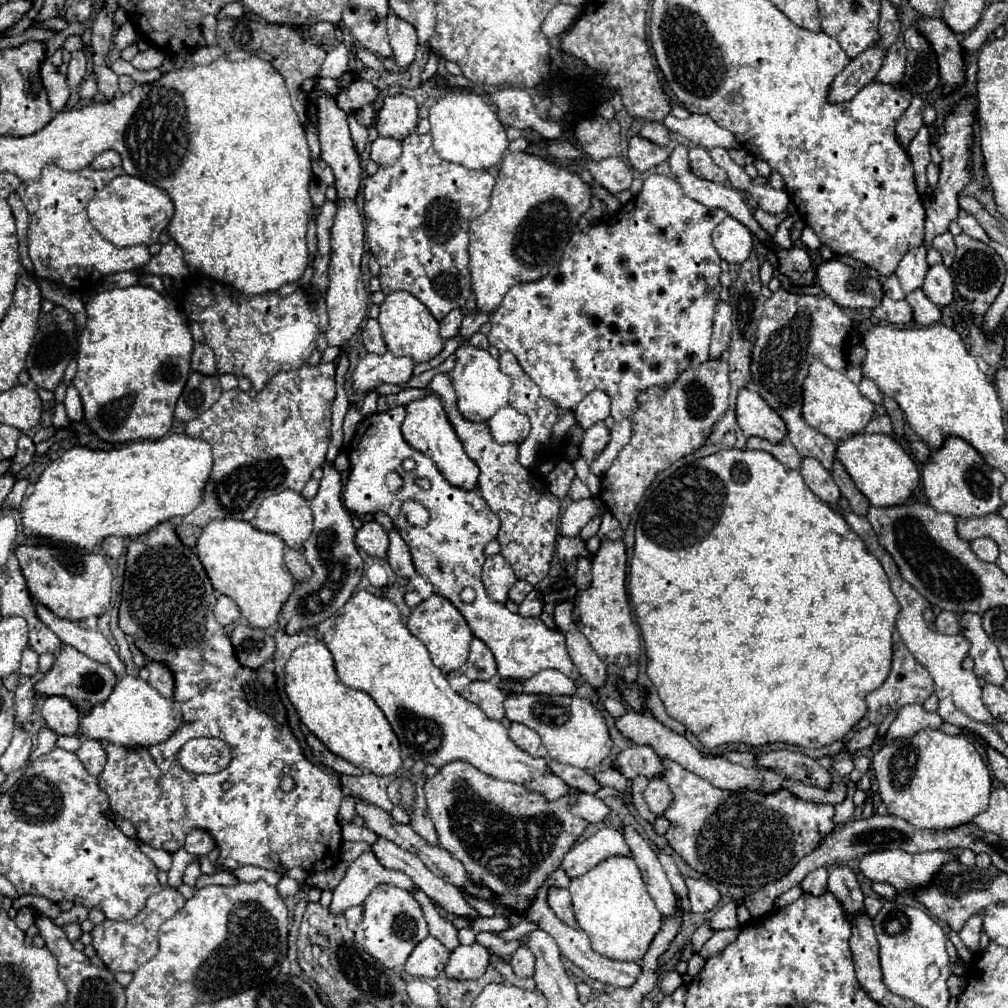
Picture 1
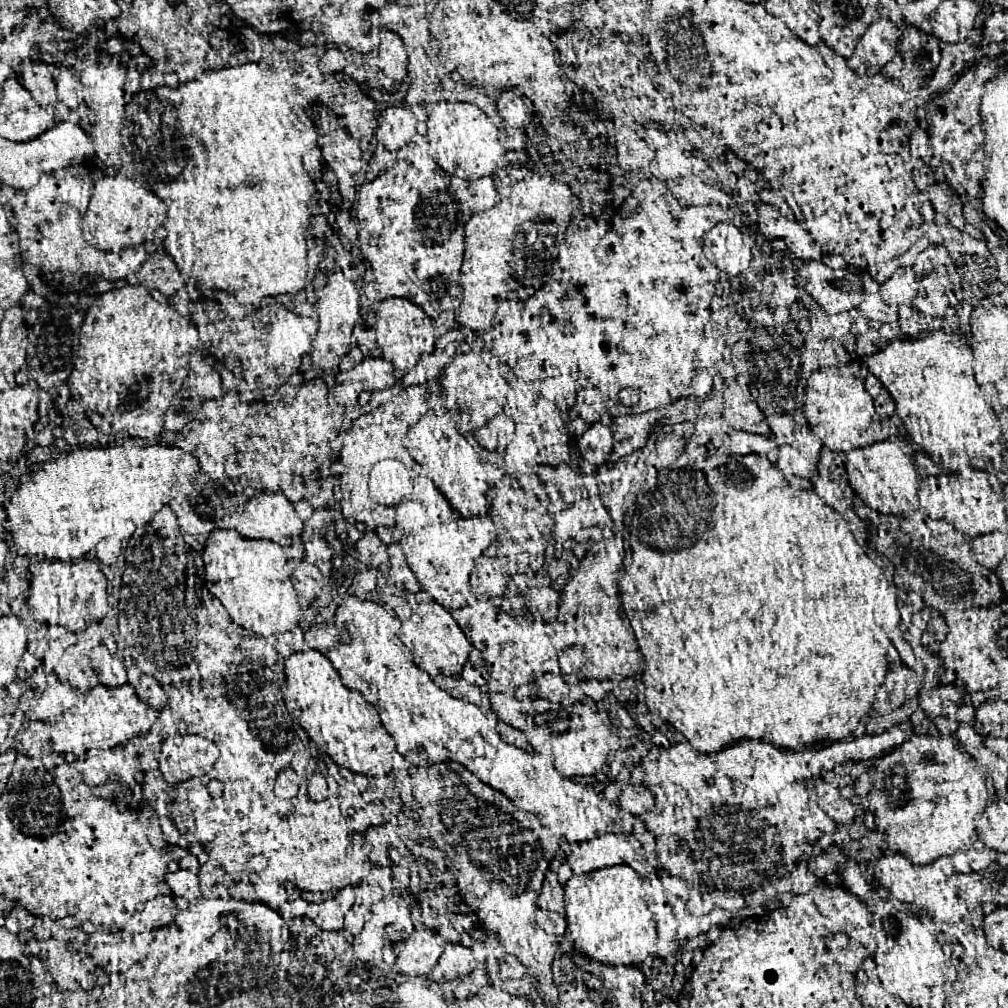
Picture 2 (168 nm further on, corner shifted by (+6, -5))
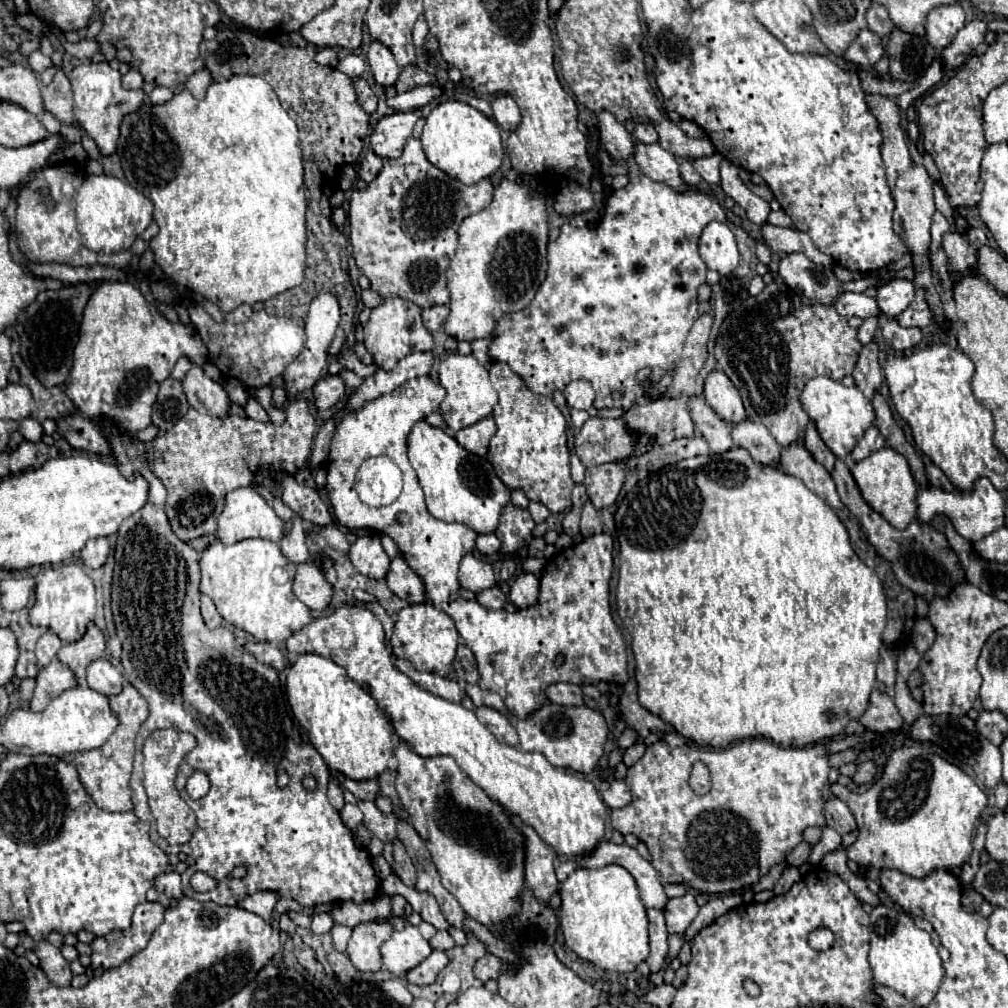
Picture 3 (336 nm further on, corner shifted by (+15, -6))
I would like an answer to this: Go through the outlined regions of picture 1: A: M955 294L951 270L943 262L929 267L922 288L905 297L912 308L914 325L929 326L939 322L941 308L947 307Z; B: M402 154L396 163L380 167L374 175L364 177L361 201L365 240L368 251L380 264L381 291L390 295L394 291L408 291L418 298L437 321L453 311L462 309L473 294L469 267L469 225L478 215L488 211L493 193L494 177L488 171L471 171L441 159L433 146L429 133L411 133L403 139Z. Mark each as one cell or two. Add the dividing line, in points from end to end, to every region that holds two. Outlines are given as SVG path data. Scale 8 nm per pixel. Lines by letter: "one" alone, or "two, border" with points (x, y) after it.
A: two, border (921, 288), (931, 302), (941, 307)
B: one

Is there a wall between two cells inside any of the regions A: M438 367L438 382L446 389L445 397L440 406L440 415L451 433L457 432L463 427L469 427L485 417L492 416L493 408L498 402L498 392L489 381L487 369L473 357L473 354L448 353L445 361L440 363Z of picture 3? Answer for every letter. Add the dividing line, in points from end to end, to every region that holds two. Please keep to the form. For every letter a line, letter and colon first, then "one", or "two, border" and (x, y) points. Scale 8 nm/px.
A: one

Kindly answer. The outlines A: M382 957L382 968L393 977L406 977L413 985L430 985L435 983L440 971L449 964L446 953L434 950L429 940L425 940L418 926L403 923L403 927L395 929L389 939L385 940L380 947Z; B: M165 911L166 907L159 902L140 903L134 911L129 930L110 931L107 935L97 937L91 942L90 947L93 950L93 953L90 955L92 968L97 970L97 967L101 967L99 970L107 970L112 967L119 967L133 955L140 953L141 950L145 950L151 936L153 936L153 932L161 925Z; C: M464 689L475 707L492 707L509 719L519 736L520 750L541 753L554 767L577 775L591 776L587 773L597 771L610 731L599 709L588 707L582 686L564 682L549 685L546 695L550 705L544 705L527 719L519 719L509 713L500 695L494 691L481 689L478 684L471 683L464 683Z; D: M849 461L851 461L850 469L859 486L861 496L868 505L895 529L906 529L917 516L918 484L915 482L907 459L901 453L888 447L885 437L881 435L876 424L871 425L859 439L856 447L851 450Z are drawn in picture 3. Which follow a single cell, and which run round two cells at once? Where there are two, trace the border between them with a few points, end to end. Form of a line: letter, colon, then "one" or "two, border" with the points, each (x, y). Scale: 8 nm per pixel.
A: two, border (434, 950), (414, 966), (406, 976)
B: one
C: two, border (550, 702), (565, 705), (581, 705), (585, 703)
D: two, border (887, 447), (884, 446), (875, 450), (859, 462), (851, 463)

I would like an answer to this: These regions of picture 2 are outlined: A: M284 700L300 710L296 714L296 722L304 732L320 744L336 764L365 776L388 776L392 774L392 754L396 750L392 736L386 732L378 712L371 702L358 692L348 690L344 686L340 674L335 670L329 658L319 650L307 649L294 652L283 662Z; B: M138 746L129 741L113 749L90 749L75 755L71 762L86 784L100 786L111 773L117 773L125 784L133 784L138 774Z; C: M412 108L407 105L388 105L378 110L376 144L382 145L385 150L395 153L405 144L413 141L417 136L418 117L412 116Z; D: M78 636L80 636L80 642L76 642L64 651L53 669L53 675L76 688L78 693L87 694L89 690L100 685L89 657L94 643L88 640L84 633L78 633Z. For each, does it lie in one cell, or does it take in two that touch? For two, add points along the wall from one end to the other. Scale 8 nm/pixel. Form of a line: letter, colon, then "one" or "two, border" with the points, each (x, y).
A: one
B: one
C: one
D: one

